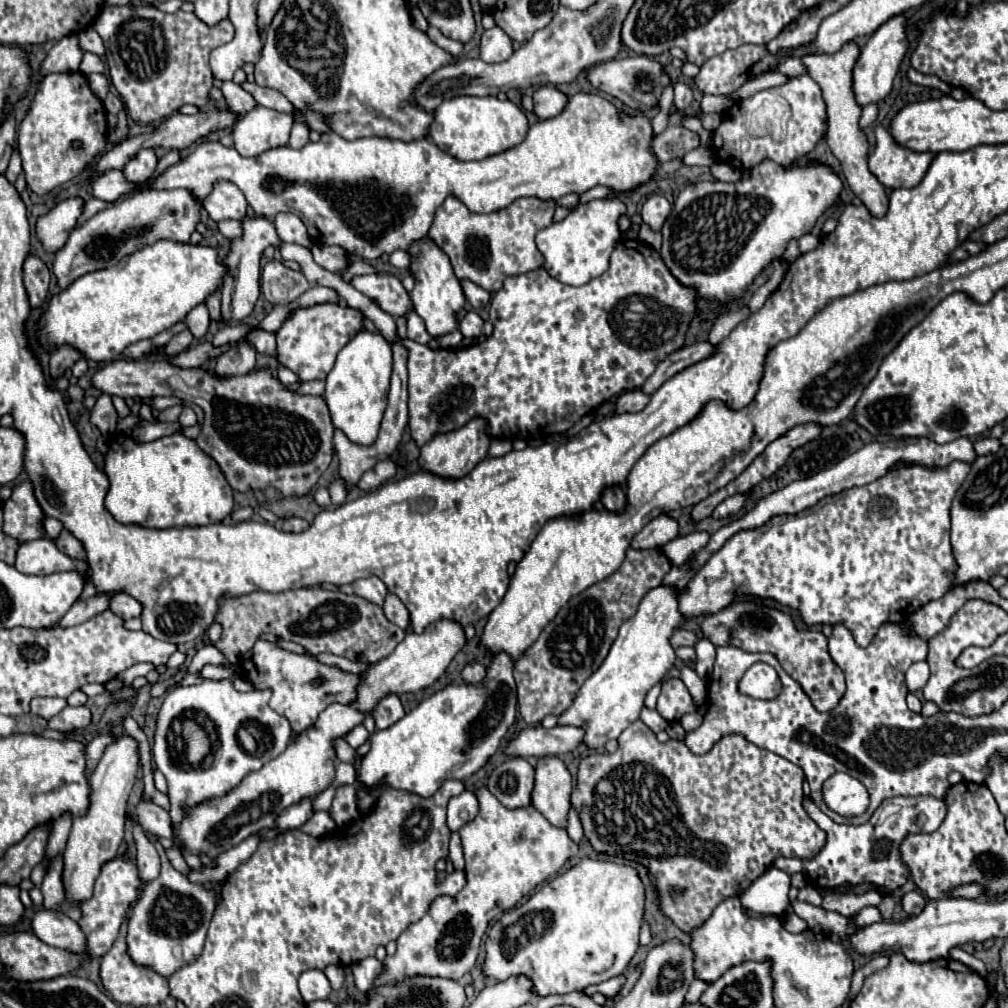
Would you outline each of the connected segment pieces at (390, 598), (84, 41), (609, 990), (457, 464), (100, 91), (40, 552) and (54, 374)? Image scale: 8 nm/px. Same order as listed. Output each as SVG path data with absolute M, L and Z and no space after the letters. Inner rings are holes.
M387 594L383 610L385 610L385 616L393 624L397 624L403 630L409 630L409 612L407 612L407 608L403 606L403 602L395 594Z
M87 28L87 30L79 32L77 38L79 38L79 46L81 46L81 50L85 50L85 52L93 52L93 54L97 54L97 56L103 56L103 54L105 54L103 40L99 38L99 34L97 34L93 28Z
M615 976L615 978L611 978L611 980L605 980L605 982L601 982L601 984L595 984L595 986L589 986L589 988L585 990L585 994L593 996L595 992L601 992L603 996L611 998L611 996L619 994L619 990L623 988L623 984L625 984L625 976Z
M473 418L459 430L453 430L447 434L437 434L435 438L431 438L431 442L423 444L421 456L419 456L419 466L423 470L429 470L443 478L463 478L487 456L489 444L491 444L491 436L487 434L487 420Z
M89 74L87 78L89 78L91 90L93 90L101 100L105 100L105 96L107 96L107 92L109 92L109 80L107 80L107 76L105 76L105 74Z
M41 538L31 542L21 542L17 550L15 568L23 574L33 576L45 576L53 572L65 572L65 570L79 570L81 574L87 574L87 564L81 560L73 560L57 550L53 540Z
M61 346L59 350L55 350L51 354L51 358L49 358L49 374L51 374L51 378L55 378L55 380L61 378L63 372L67 368L71 368L79 358L81 358L81 354L77 350L73 350L73 348Z

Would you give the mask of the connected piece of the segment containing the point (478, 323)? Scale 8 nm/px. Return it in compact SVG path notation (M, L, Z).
M467 312L465 318L459 322L459 330L465 338L479 338L483 332L483 320L477 312Z

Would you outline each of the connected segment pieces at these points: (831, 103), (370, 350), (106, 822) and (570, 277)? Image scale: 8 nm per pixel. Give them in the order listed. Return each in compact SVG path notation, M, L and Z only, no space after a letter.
M855 42L845 44L839 52L835 54L823 54L823 56L805 56L801 58L803 64L809 70L809 76L819 84L819 88L823 90L823 100L827 104L827 118L829 118L829 126L827 126L827 144L833 152L833 156L841 162L843 174L847 178L849 188L853 190L853 194L865 204L865 208L869 210L871 216L875 218L883 218L883 214L887 214L887 206L889 206L889 198L885 188L879 184L879 180L869 172L867 168L867 138L863 134L863 130L859 128L859 116L861 116L861 108L853 98L853 66L859 58L859 46Z
M359 330L359 334L355 334L355 338L351 338L351 342L347 342L347 346L343 346L343 350L339 352L333 370L327 374L323 398L329 406L333 426L343 430L351 442L363 446L375 442L387 406L391 370L391 344L381 334Z
M123 734L115 744L107 746L103 758L91 774L91 806L85 816L73 818L73 828L63 852L61 880L65 888L65 900L75 906L81 906L87 898L91 898L93 884L101 866L117 856L117 850L123 842L123 826L127 814L125 804L135 784L139 766L137 762L137 740Z
M619 198L591 200L587 204L579 204L565 220L553 222L551 226L539 230L535 242L545 258L543 268L555 280L569 286L581 286L587 284L591 278L601 276L609 266L611 250L621 240L621 230L617 222L623 214L625 204Z

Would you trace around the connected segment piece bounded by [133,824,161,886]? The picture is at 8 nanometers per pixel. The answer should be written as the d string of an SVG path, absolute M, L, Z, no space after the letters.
M137 824L133 828L133 836L135 836L135 842L137 842L137 870L139 870L139 880L141 880L141 886L149 880L155 880L159 876L159 870L161 870L161 858L159 858L159 852L155 850L153 842L147 838L145 830Z

